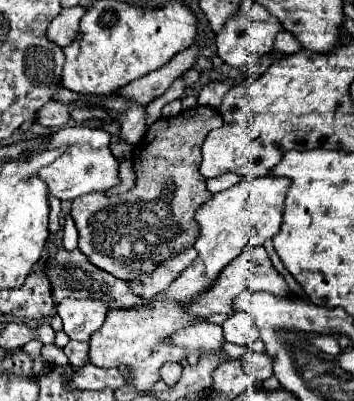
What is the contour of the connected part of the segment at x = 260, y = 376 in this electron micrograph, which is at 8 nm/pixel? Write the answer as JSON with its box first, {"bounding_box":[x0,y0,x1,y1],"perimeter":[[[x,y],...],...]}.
{"bounding_box":[243,352,273,382],"perimeter":[[[253,352],[251,356],[243,358],[243,370],[247,370],[247,374],[257,382],[263,382],[273,376],[273,364],[271,364],[269,354],[255,354]]]}

